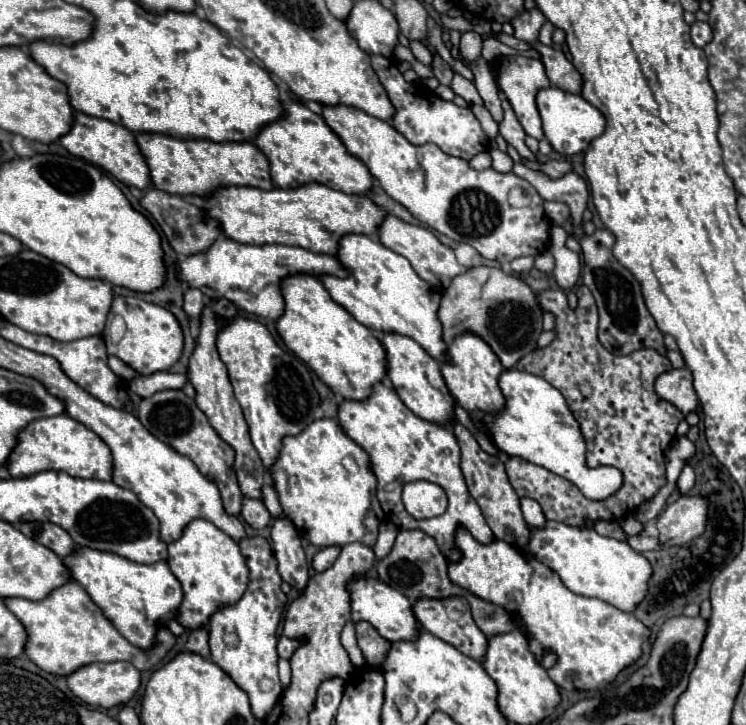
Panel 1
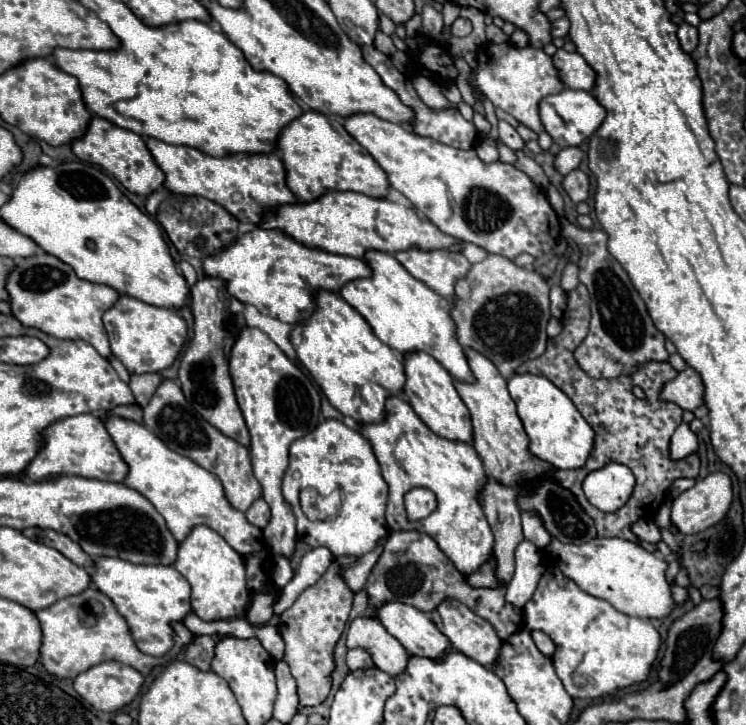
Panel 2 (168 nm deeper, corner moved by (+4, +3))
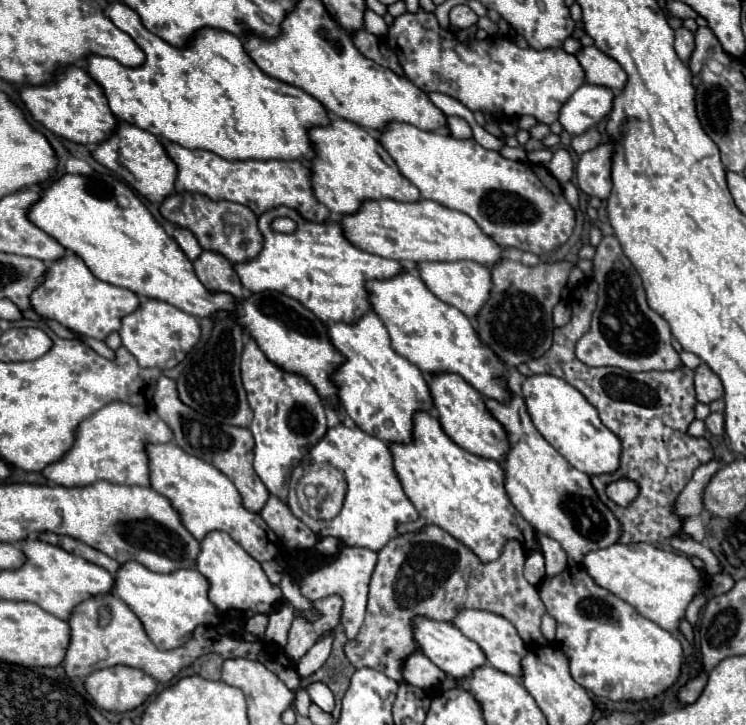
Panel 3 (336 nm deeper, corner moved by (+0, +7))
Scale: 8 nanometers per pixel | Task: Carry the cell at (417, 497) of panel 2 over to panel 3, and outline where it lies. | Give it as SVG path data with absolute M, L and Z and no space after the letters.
M339 423L337 427L327 429L323 439L319 439L319 443L311 447L303 461L333 465L343 471L347 483L347 497L339 517L331 521L315 521L313 517L305 515L305 511L297 503L295 485L301 473L293 473L289 481L289 507L293 515L301 519L319 539L331 535L349 547L367 547L371 551L381 551L387 545L387 541L397 535L397 523L415 521L419 517L413 503L405 497L403 487L395 475L387 443L365 433L359 427L345 427L343 423Z

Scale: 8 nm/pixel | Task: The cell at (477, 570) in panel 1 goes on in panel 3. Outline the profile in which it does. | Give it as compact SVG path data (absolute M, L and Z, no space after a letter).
M571 565L555 577L547 577L539 587L545 611L557 621L557 647L567 655L571 677L589 693L611 701L651 699L671 687L681 671L681 643L657 623L639 615L629 603L593 583L581 565Z

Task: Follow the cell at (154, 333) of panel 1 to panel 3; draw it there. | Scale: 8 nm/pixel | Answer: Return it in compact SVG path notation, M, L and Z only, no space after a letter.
M143 299L139 307L121 319L119 329L123 347L137 359L141 367L171 369L185 359L185 355L199 341L201 329L193 315L157 299Z

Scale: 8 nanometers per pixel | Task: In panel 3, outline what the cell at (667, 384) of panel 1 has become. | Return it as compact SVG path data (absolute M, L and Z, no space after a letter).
M705 363L695 369L695 393L699 403L711 403L723 395L719 377Z

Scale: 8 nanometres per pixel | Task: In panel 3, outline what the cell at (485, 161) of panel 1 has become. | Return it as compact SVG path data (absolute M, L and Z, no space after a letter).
M503 145L499 149L499 155L505 159L513 159L513 161L525 161L525 149L523 147L507 147Z

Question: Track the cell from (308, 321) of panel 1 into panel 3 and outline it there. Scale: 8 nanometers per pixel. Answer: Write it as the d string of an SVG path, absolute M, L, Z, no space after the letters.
M367 311L355 323L335 323L327 329L331 345L345 357L341 367L333 371L331 381L337 387L339 401L359 429L381 441L407 443L411 439L411 415L419 409L431 411L429 385L423 373L405 357L393 351L389 333L381 319Z

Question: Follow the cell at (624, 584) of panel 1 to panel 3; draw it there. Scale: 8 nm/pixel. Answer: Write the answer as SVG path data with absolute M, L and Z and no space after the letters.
M613 543L611 547L589 551L581 565L599 587L633 605L643 617L651 619L667 631L677 631L687 605L699 589L699 581L701 587L705 585L687 555L665 551L649 543Z

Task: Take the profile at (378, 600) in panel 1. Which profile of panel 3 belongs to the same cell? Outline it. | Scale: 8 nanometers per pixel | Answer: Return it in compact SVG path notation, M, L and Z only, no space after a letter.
M415 615L411 619L411 627L413 627L413 637L415 637L421 653L425 653L449 677L467 677L475 667L485 663L485 655L479 649L479 645L475 641L469 641L453 623Z

